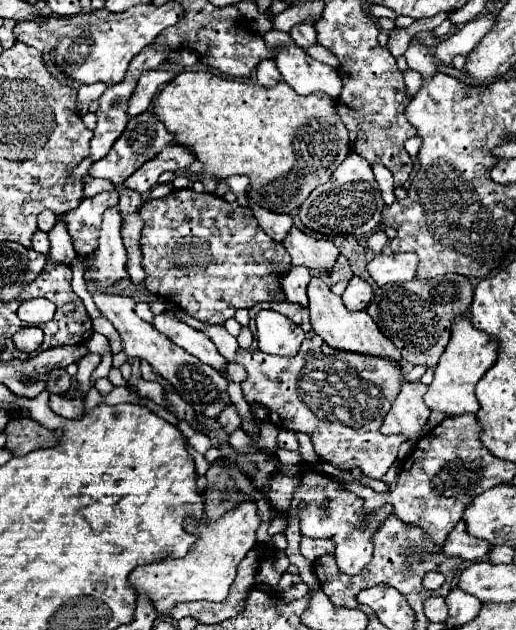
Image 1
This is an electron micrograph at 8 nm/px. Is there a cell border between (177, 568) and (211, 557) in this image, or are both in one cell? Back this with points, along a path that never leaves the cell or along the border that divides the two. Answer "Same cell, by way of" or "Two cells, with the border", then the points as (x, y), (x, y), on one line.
Same cell, by way of (196, 567)

